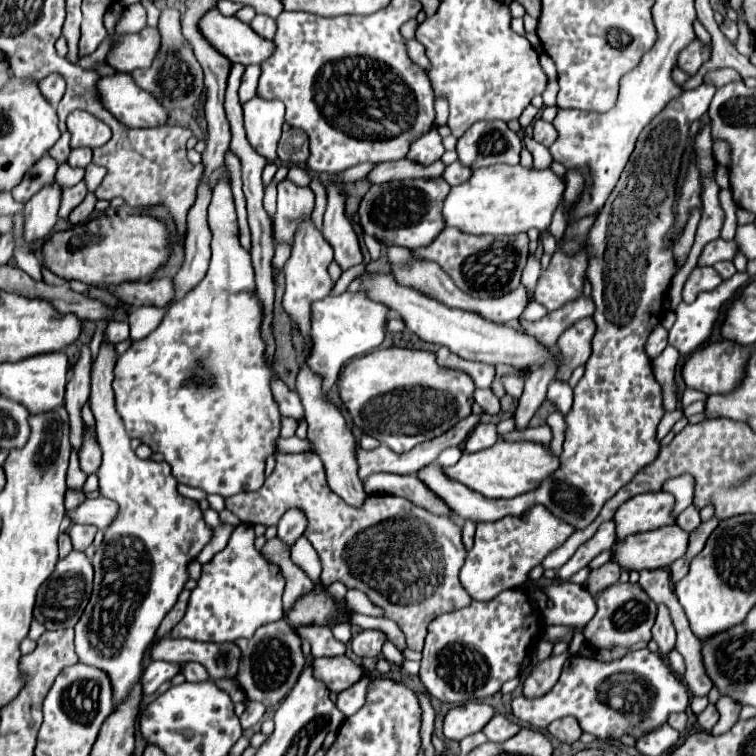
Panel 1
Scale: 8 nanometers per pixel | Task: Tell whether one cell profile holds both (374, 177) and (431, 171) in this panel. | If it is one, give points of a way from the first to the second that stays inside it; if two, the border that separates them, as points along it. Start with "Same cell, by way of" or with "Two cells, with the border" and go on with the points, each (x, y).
Same cell, by way of (403, 171)

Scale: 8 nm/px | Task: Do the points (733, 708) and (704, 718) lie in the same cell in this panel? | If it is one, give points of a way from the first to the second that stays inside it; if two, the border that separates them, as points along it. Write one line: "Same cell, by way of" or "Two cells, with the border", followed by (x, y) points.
Two cells, with the border (710, 732), (715, 727), (715, 724), (717, 724), (720, 718), (720, 714), (717, 710), (716, 704)

